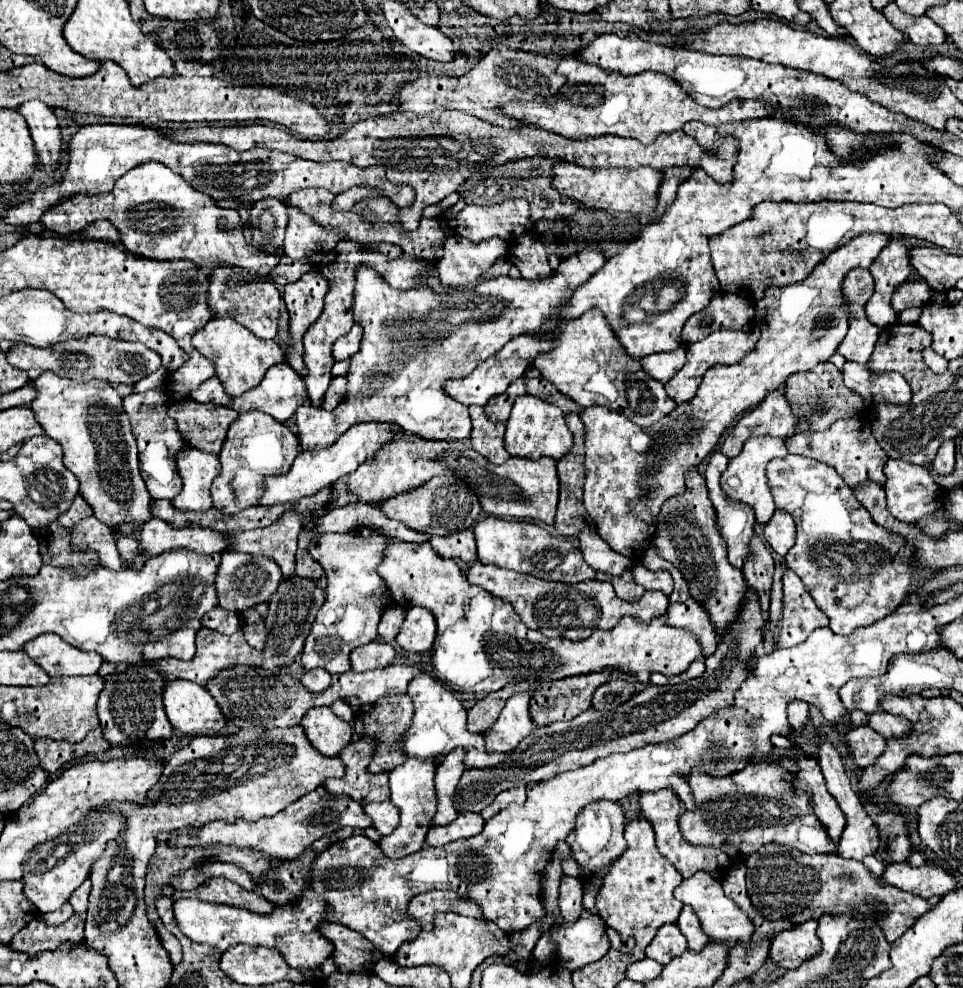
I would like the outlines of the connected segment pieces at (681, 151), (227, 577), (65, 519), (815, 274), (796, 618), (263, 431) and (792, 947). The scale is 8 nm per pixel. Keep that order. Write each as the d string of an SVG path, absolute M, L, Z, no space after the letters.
M434 109L428 115L418 115L414 119L392 119L392 117L370 117L366 121L358 121L348 127L336 139L298 139L292 133L270 125L246 125L246 127L196 127L196 129L180 129L180 131L164 131L168 139L178 143L222 143L236 151L264 147L264 149L278 149L284 153L292 153L296 157L304 157L310 161L348 161L356 167L384 167L386 177L392 183L408 183L416 191L414 205L402 209L400 221L408 231L418 227L422 209L426 205L440 203L446 195L456 191L460 183L476 173L486 173L498 165L508 161L518 161L524 157L558 157L562 161L570 161L584 167L626 167L636 169L640 165L648 165L654 169L668 169L672 165L688 165L688 167L702 167L712 179L718 183L732 179L732 163L736 163L736 143L732 139L724 139L718 147L716 155L708 157L708 153L684 131L672 131L660 135L652 145L642 145L628 137L618 135L600 135L600 137L586 137L586 139L568 139L564 135L544 131L540 127L522 125L516 129L504 129L500 125L492 125L482 121L474 115L456 109Z
M222 551L222 561L216 575L216 593L218 593L220 607L226 611L240 613L250 609L252 605L266 603L276 591L280 581L282 581L280 567L276 567L272 559L260 559L260 557L252 557L236 551Z
M78 494L74 498L72 507L58 517L58 523L64 525L64 527L72 527L72 523L76 523L76 521L80 521L80 519L84 519L88 515L92 515L92 507Z
M863 233L846 243L844 247L836 249L824 263L818 263L814 271L800 283L790 283L784 287L768 287L764 291L764 297L754 303L756 309L756 321L762 327L762 337L758 339L752 353L748 353L740 363L736 365L714 365L710 371L706 371L696 395L688 403L676 405L672 413L662 417L658 423L654 423L650 429L644 429L652 437L652 445L646 453L636 453L630 447L630 437L638 433L640 429L626 419L622 413L604 409L604 407L588 407L580 413L580 419L586 429L586 485L584 485L584 505L590 517L596 521L598 535L624 557L636 561L640 559L640 551L648 547L650 539L656 531L656 517L662 509L662 505L674 497L686 491L684 475L688 469L694 469L702 463L702 459L712 453L720 441L720 435L734 423L734 419L752 407L756 407L768 391L784 389L784 381L796 373L796 371L810 371L814 365L828 361L842 339L848 333L848 299L842 293L842 281L844 277L856 269L856 267L870 267L872 261L878 257L878 253L886 247L892 235L884 233Z
M792 569L784 571L784 611L778 647L794 647L802 643L814 629L828 627L828 617L816 607Z
M260 411L240 413L238 419L230 425L228 437L220 451L222 471L210 489L214 507L222 515L234 515L246 507L256 505L262 495L264 477L286 473L298 453L298 439L284 423Z
M818 921L800 923L788 931L778 933L772 939L770 957L784 969L796 969L802 961L808 961L822 951L822 943L816 937Z

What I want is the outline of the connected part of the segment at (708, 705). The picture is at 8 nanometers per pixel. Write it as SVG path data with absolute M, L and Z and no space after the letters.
M748 589L736 619L724 631L720 631L716 651L704 657L706 671L700 679L690 679L678 685L648 685L644 691L636 693L628 703L620 705L614 713L588 709L568 723L550 723L544 727L536 727L532 735L528 735L528 739L518 743L516 751L508 757L508 763L500 763L500 767L464 771L462 777L470 779L470 787L466 787L464 783L456 787L456 809L460 813L480 813L484 807L488 807L488 803L492 803L492 795L498 795L500 791L532 781L552 779L562 771L572 771L576 767L590 765L598 757L626 753L630 749L644 747L646 743L662 743L674 739L676 735L682 735L684 731L690 731L698 725L698 721L712 715L720 707L732 703L734 691L750 673L748 663L756 653L756 645L762 641L764 623L766 621L762 617L760 599L752 589Z

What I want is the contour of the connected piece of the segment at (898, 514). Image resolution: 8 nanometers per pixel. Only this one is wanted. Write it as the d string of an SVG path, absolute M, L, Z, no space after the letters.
M890 459L884 467L884 473L888 477L888 481L884 485L888 511L896 519L912 523L916 519L922 519L924 515L934 513L942 505L944 489L934 481L932 475L928 475L928 471L922 465L912 465L912 463L904 463L904 461L898 461L898 459Z

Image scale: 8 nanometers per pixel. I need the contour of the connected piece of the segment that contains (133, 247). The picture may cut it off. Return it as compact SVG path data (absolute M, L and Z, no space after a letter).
M156 161L134 167L122 175L110 193L74 195L60 205L48 207L40 223L60 235L72 235L102 217L114 223L128 251L154 261L192 261L200 267L228 263L258 277L266 277L278 263L276 255L266 255L244 241L242 221L238 227L240 217L236 211L218 207L214 199L196 191L190 183L184 183L178 173Z

